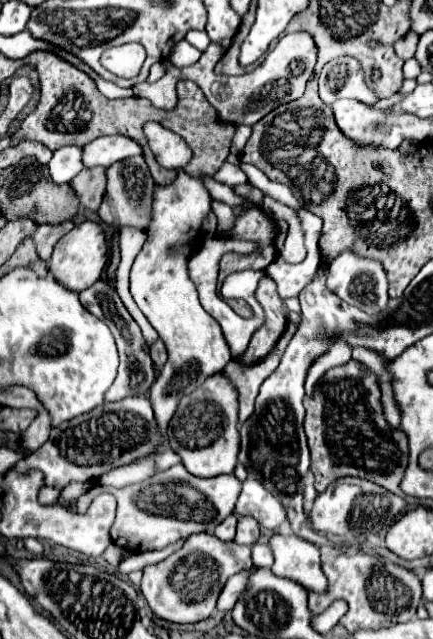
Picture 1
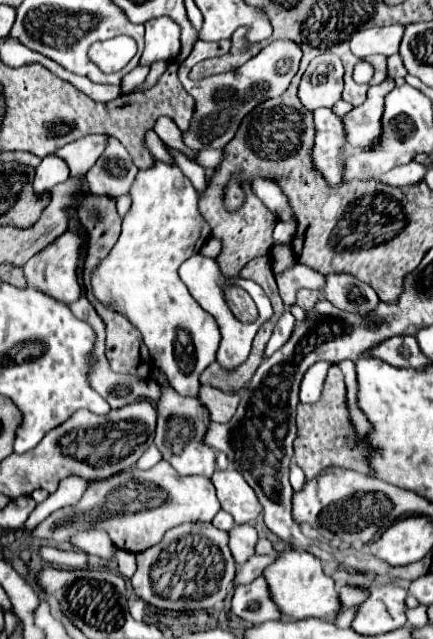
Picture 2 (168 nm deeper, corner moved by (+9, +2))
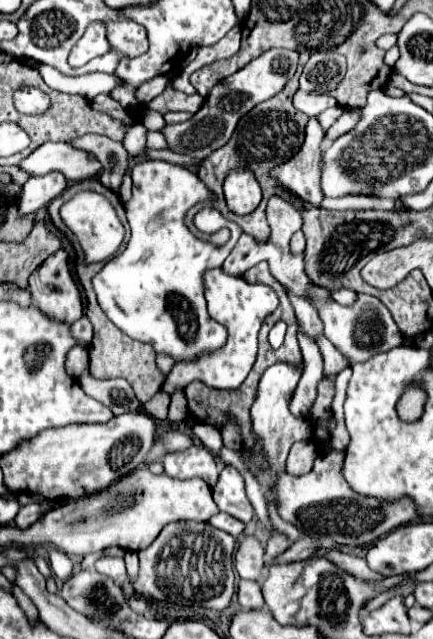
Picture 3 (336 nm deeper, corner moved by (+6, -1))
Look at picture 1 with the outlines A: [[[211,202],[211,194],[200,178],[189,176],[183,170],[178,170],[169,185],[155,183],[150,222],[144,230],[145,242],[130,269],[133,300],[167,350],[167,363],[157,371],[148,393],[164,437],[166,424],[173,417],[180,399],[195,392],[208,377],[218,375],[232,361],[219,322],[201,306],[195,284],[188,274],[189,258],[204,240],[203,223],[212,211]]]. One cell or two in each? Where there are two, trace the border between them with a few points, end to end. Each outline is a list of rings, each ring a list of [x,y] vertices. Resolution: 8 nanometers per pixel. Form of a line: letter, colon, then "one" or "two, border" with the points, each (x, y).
A: one

